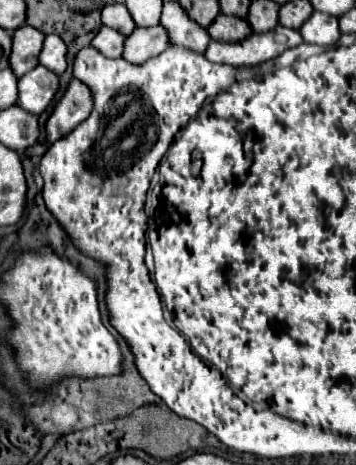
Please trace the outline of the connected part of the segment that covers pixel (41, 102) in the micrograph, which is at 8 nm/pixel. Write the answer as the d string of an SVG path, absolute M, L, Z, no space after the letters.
M36 66L32 72L24 74L18 82L18 106L30 112L42 114L48 110L60 88L60 74L46 66Z

